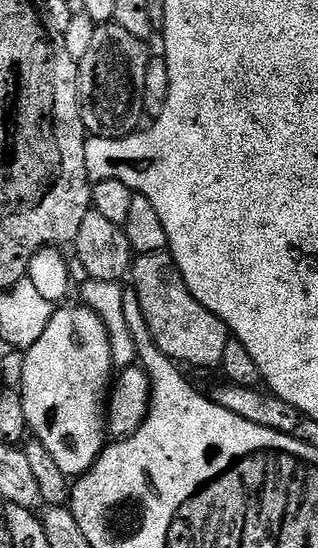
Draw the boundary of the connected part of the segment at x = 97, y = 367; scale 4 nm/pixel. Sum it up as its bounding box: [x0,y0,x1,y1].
[18,307,114,479]

